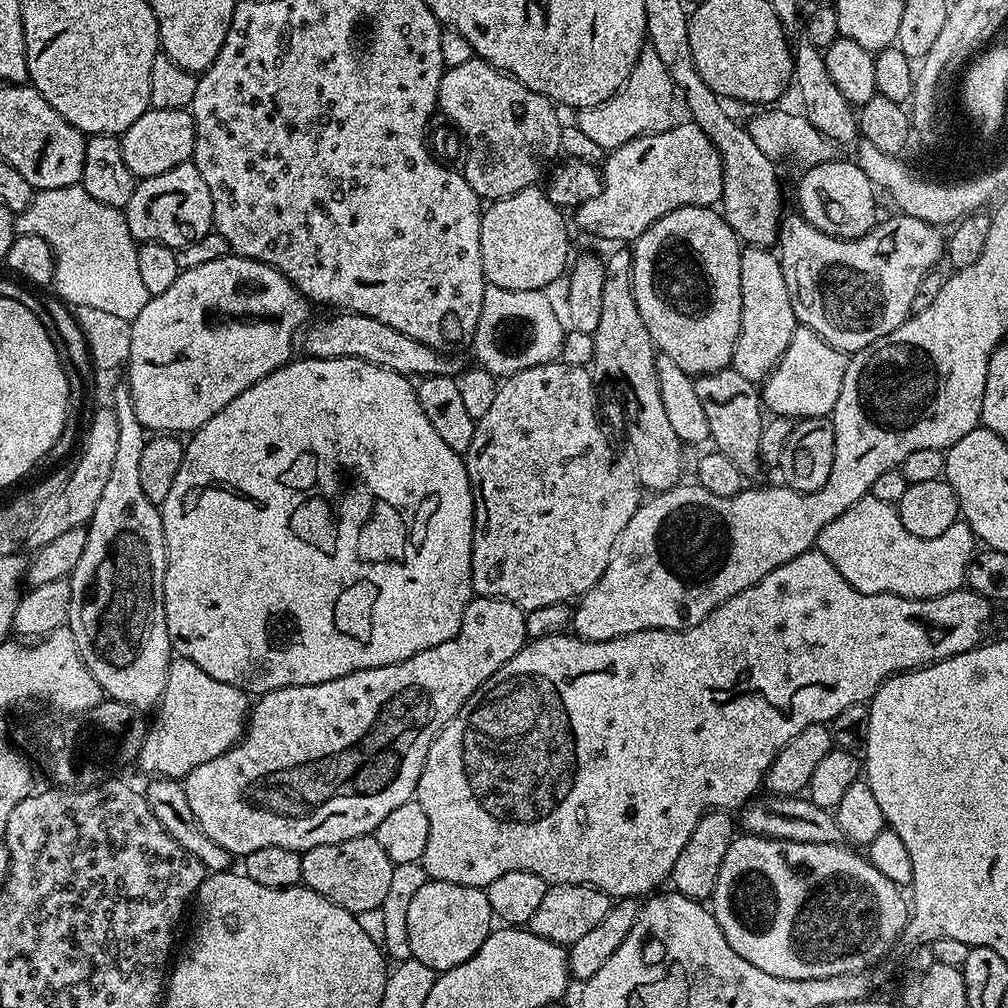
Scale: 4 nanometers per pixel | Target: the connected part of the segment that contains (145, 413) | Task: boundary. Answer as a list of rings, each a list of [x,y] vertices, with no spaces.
[[[229,254],[222,258],[214,258],[214,262],[206,262],[203,266],[183,269],[180,276],[174,278],[174,286],[168,287],[163,294],[150,296],[142,312],[131,321],[132,337],[126,365],[126,372],[128,372],[126,387],[134,402],[134,414],[138,418],[138,422],[152,434],[184,434],[180,432],[191,434],[206,422],[210,422],[210,418],[214,418],[214,414],[218,414],[218,410],[222,410],[227,404],[234,402],[234,398],[238,398],[238,394],[242,394],[242,390],[254,386],[254,382],[266,378],[266,374],[278,370],[293,359],[292,343],[295,340],[297,343],[298,333],[309,323],[308,308],[310,309],[310,301],[277,268],[271,268],[269,264],[263,264],[245,256]]]

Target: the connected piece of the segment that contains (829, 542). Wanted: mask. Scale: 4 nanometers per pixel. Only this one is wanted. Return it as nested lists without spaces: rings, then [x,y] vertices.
[[[869,494],[826,525],[818,534],[815,547],[862,594],[889,592],[902,598],[925,600],[947,592],[956,594],[960,587],[965,587],[964,575],[972,553],[977,551],[978,541],[962,518],[950,530],[938,534],[938,538],[914,538],[902,526],[895,504],[887,504]]]

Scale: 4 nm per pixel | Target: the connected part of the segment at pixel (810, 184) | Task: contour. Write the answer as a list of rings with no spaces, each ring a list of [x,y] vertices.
[[[839,158],[825,161],[822,166],[804,169],[799,177],[800,185],[796,188],[796,200],[800,203],[799,215],[810,222],[810,226],[840,240],[857,240],[878,223],[877,193],[872,179],[860,169],[859,164],[848,160]]]

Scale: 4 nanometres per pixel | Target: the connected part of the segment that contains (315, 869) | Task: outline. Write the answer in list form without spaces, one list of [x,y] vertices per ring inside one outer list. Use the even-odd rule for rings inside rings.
[[[372,834],[346,838],[346,842],[330,842],[306,848],[300,861],[303,887],[322,894],[322,898],[354,913],[382,908],[394,873],[391,858],[386,850],[382,850],[382,846],[378,846],[375,835]]]

